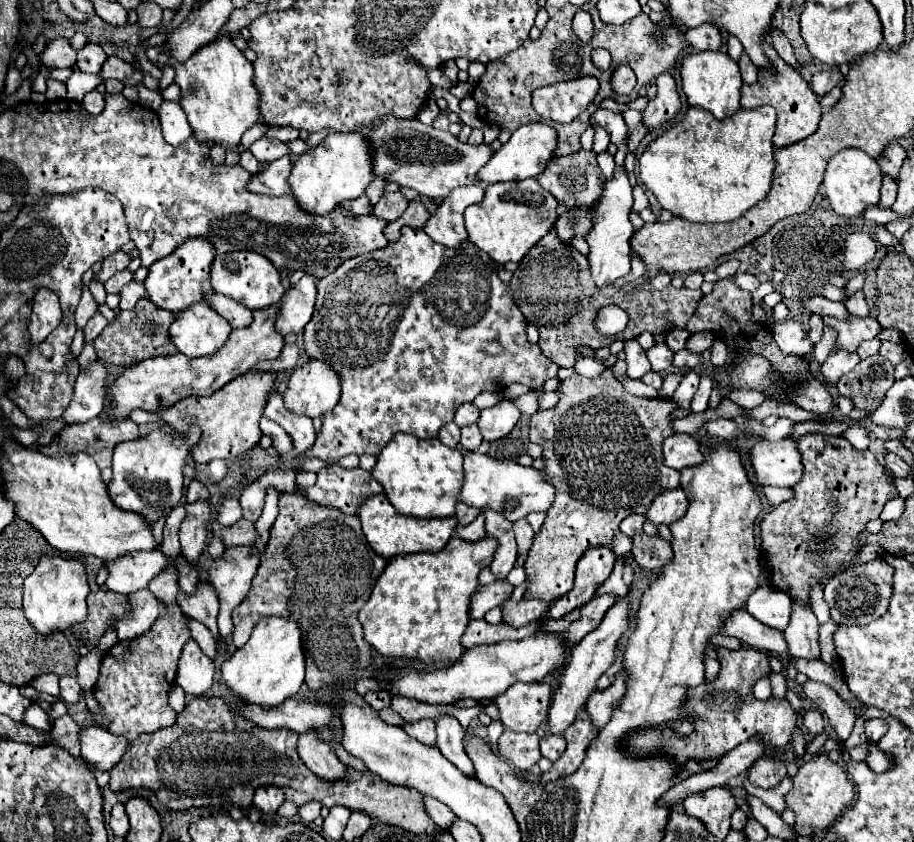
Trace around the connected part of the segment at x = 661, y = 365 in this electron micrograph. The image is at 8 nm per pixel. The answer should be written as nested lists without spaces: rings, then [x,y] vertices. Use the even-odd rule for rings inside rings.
[[[655,344],[647,350],[647,358],[651,362],[653,372],[665,372],[673,364],[673,352],[667,348],[667,344]]]

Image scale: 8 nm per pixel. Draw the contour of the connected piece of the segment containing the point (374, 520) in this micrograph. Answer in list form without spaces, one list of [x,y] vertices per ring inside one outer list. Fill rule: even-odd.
[[[385,494],[371,496],[363,502],[363,508],[359,508],[359,520],[361,528],[365,532],[365,538],[369,546],[383,558],[393,558],[399,554],[415,554],[415,552],[439,552],[449,538],[455,534],[457,520],[455,518],[413,518],[399,514]]]

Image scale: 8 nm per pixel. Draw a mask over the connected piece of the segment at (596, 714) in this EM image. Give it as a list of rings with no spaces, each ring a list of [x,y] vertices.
[[[619,672],[619,674],[615,674],[615,678],[607,690],[603,690],[603,692],[597,690],[587,700],[585,710],[589,712],[589,718],[597,730],[601,730],[609,722],[611,712],[619,706],[619,700],[623,696],[623,688],[625,688],[625,678]]]

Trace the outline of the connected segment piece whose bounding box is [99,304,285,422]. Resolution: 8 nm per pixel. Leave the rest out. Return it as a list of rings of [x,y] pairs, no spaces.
[[[273,304],[261,310],[253,312],[253,322],[247,328],[233,330],[227,338],[227,342],[211,356],[201,358],[187,358],[183,354],[173,356],[157,356],[143,362],[137,362],[133,366],[125,366],[119,378],[107,386],[105,390],[105,406],[99,418],[103,422],[107,420],[127,420],[133,410],[147,410],[157,412],[161,408],[169,408],[177,404],[183,398],[189,396],[211,396],[221,386],[225,386],[229,380],[249,372],[257,362],[277,358],[285,346],[283,334],[277,332],[275,320],[279,316],[279,306]]]

